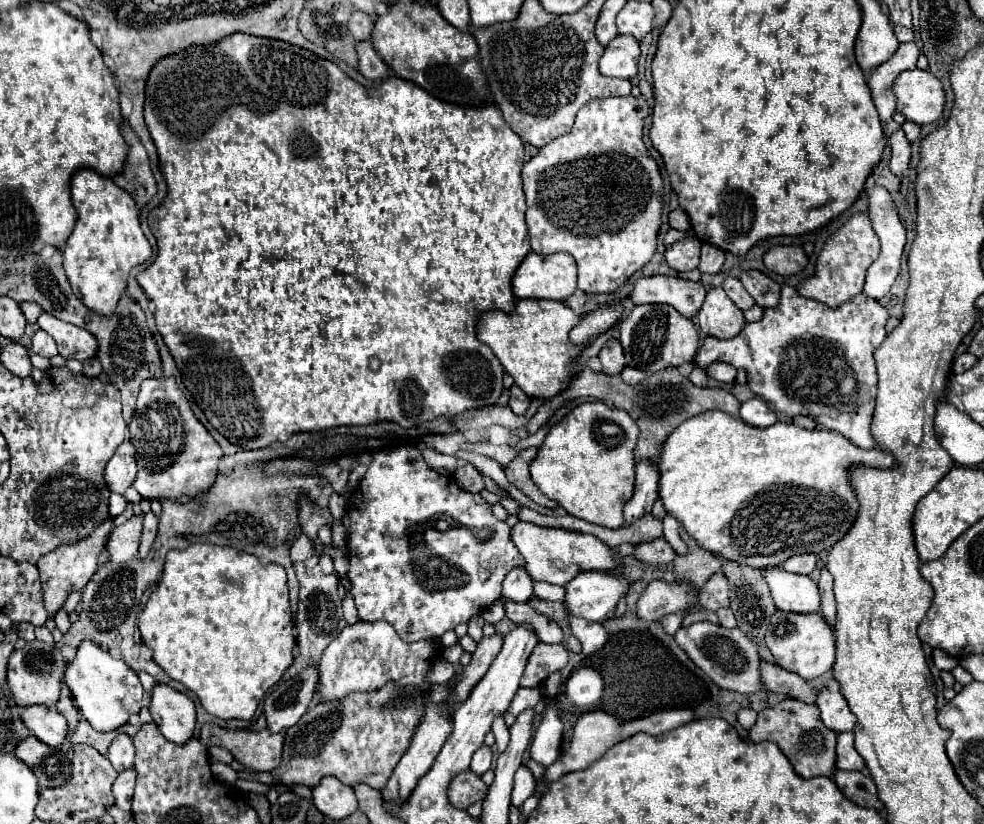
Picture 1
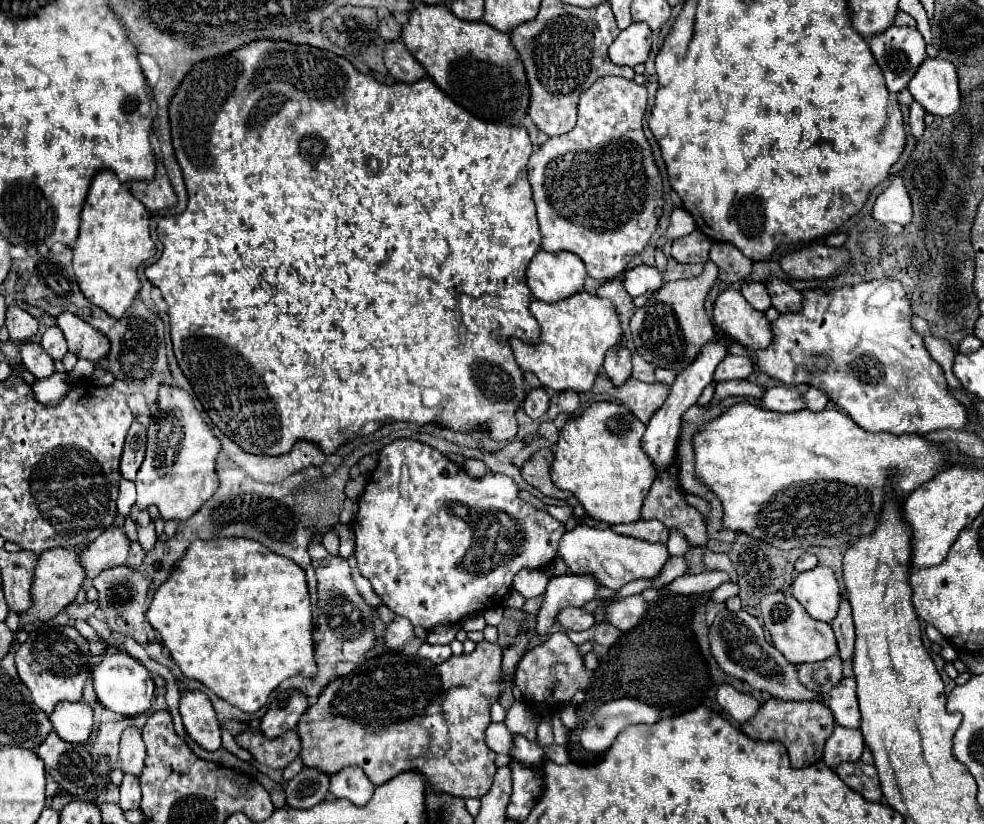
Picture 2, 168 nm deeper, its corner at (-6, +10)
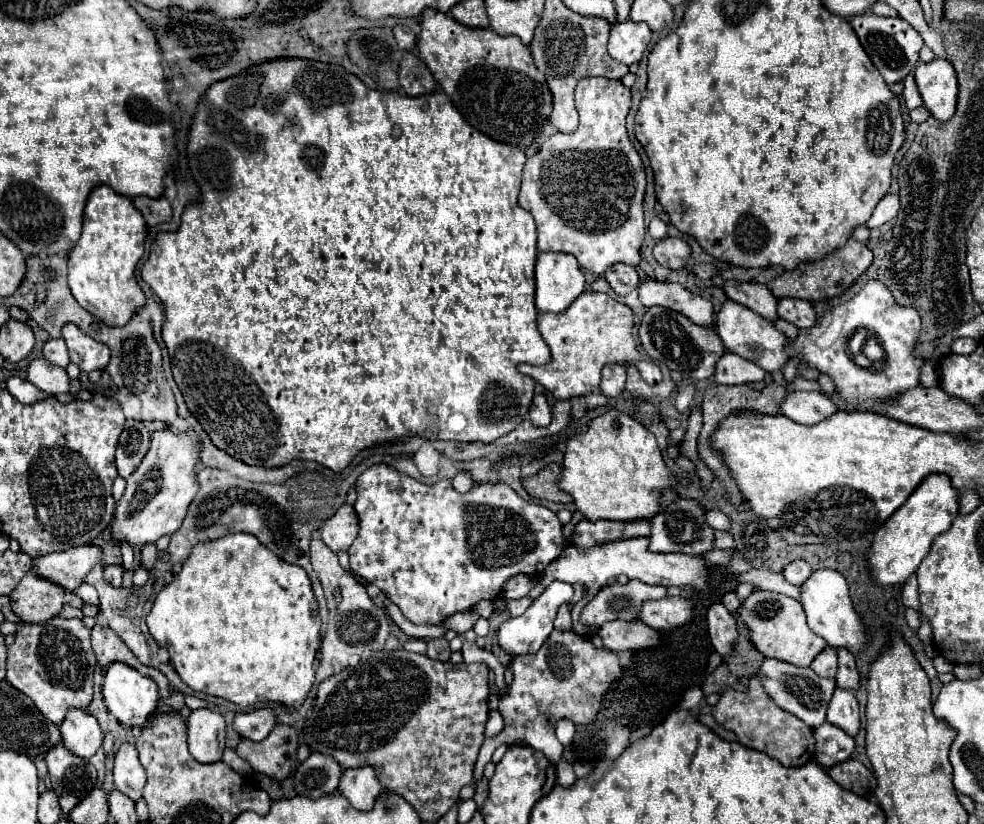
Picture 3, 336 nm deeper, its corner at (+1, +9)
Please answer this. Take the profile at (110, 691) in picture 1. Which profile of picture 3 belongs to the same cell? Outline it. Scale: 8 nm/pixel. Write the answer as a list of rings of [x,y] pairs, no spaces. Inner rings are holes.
[[[113,662],[107,666],[103,674],[101,694],[103,694],[103,704],[107,706],[107,710],[125,726],[143,726],[153,714],[157,706],[157,698],[159,698],[157,684],[151,678],[141,676],[135,668],[121,662]]]

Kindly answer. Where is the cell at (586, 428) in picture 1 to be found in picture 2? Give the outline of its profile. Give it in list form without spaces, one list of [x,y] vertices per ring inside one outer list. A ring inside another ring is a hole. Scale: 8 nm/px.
[[[594,403],[584,411],[582,417],[572,419],[566,423],[566,427],[560,431],[560,439],[554,453],[552,463],[552,481],[560,489],[568,489],[576,495],[580,505],[586,509],[586,513],[592,519],[606,521],[610,525],[614,523],[632,523],[632,519],[640,519],[642,501],[648,495],[658,471],[652,459],[642,449],[642,435],[646,427],[640,419],[632,415],[632,411],[618,403]]]

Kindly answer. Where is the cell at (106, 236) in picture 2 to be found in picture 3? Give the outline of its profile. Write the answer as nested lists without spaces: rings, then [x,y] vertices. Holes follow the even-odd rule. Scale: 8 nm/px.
[[[105,184],[91,190],[85,204],[81,238],[69,252],[69,288],[87,312],[109,326],[127,324],[135,310],[145,304],[143,290],[135,280],[135,268],[145,252],[145,232],[145,218],[133,208],[131,198],[117,194]]]

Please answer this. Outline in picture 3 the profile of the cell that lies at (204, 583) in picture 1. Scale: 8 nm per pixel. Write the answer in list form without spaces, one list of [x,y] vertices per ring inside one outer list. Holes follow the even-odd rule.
[[[229,534],[225,538],[219,538],[219,540],[211,540],[211,542],[201,542],[197,544],[189,558],[183,562],[183,568],[181,572],[173,578],[173,582],[169,582],[157,596],[155,596],[155,602],[153,602],[153,608],[151,612],[147,614],[147,626],[149,626],[149,632],[151,636],[155,638],[155,642],[159,646],[165,646],[167,652],[169,652],[169,658],[171,658],[171,664],[175,666],[177,674],[181,676],[181,680],[197,690],[197,692],[205,692],[205,694],[211,694],[211,696],[219,696],[219,698],[225,698],[241,708],[245,706],[253,706],[257,702],[279,702],[279,704],[285,704],[289,710],[297,708],[303,704],[305,696],[309,694],[313,682],[315,682],[315,662],[317,662],[317,650],[319,650],[319,616],[317,616],[317,600],[313,596],[313,590],[311,590],[311,582],[305,574],[303,568],[297,568],[293,564],[287,564],[285,560],[273,556],[273,552],[269,552],[255,536],[249,536],[249,534]]]

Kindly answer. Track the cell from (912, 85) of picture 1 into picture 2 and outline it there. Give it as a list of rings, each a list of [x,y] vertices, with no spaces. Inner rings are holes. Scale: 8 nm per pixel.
[[[926,59],[908,83],[912,97],[932,115],[954,115],[960,109],[958,75],[946,59]]]

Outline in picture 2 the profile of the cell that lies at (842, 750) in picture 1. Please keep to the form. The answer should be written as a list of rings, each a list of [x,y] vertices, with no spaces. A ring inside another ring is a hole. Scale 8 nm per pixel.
[[[836,727],[834,733],[826,741],[824,749],[824,763],[830,769],[836,769],[844,761],[858,761],[864,751],[864,739],[860,729]]]

